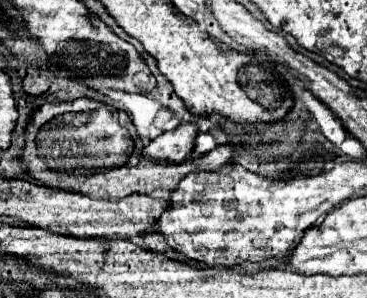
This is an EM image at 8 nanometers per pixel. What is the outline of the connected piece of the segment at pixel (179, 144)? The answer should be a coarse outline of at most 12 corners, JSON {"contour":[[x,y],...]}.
{"contour":[[185,123],[153,139],[149,161],[181,163],[191,155],[197,127]]}

